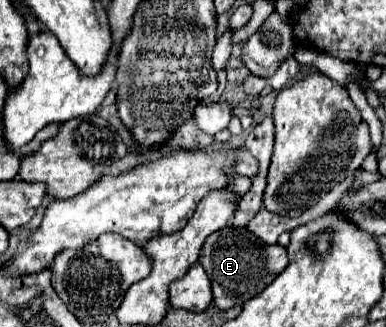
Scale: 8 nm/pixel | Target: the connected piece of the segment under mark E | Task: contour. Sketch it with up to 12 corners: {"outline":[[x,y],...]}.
{"outline":[[248,231],[210,235],[200,265],[214,305],[264,291],[288,265],[286,249]]}

